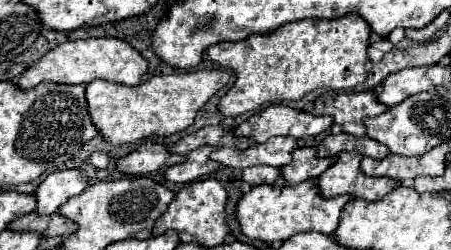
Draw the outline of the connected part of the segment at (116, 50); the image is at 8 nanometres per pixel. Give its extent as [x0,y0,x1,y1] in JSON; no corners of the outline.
[17,37,149,89]

